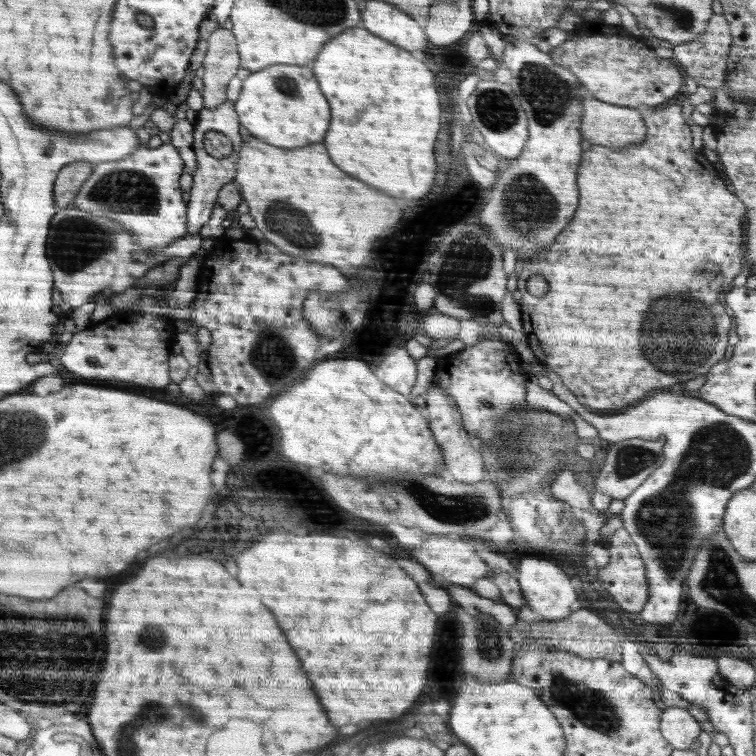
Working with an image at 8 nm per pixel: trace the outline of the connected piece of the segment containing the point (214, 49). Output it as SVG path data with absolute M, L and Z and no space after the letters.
M219 26L212 32L207 41L208 49L201 65L204 68L204 74L202 74L204 83L204 89L202 90L203 110L216 110L222 104L225 104L226 85L228 85L229 80L235 77L241 66L239 52L237 51L237 41L230 30Z

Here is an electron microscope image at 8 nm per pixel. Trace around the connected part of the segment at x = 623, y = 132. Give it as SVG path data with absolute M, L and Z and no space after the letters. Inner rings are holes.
M584 95L581 104L584 114L580 119L580 132L590 144L612 149L624 148L628 142L644 141L647 125L638 109L607 104L590 95Z

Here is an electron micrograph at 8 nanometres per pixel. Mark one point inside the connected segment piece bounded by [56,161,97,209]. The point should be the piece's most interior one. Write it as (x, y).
(72, 178)

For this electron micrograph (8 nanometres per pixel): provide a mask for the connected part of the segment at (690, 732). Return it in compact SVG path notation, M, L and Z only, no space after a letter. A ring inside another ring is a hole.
M666 707L663 714L663 722L659 724L662 728L663 737L673 746L674 749L688 750L696 748L698 738L702 737L701 727L695 717L692 717L687 709L680 707Z

